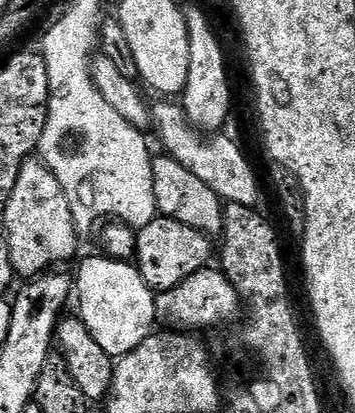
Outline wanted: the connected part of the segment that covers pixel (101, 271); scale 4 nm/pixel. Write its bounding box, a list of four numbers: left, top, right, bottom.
[75,254,155,357]

